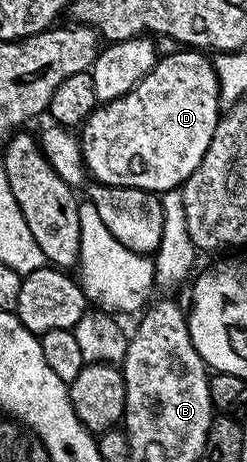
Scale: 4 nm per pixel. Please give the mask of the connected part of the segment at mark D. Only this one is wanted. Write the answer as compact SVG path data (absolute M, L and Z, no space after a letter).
M177 51L181 53L169 53L160 58L157 66L140 81L131 91L127 91L127 95L123 95L114 101L107 101L98 104L97 109L92 113L85 124L80 126L79 140L81 142L81 158L85 160L85 168L88 176L92 178L98 185L114 185L115 187L135 187L142 189L148 193L156 193L158 195L168 193L169 190L178 188L187 178L195 171L195 167L199 167L199 163L203 159L203 155L207 155L207 147L211 147L211 139L217 130L217 122L219 120L219 112L217 108L222 108L223 102L220 98L221 88L217 82L217 72L213 69L212 60L204 52L201 51Z

